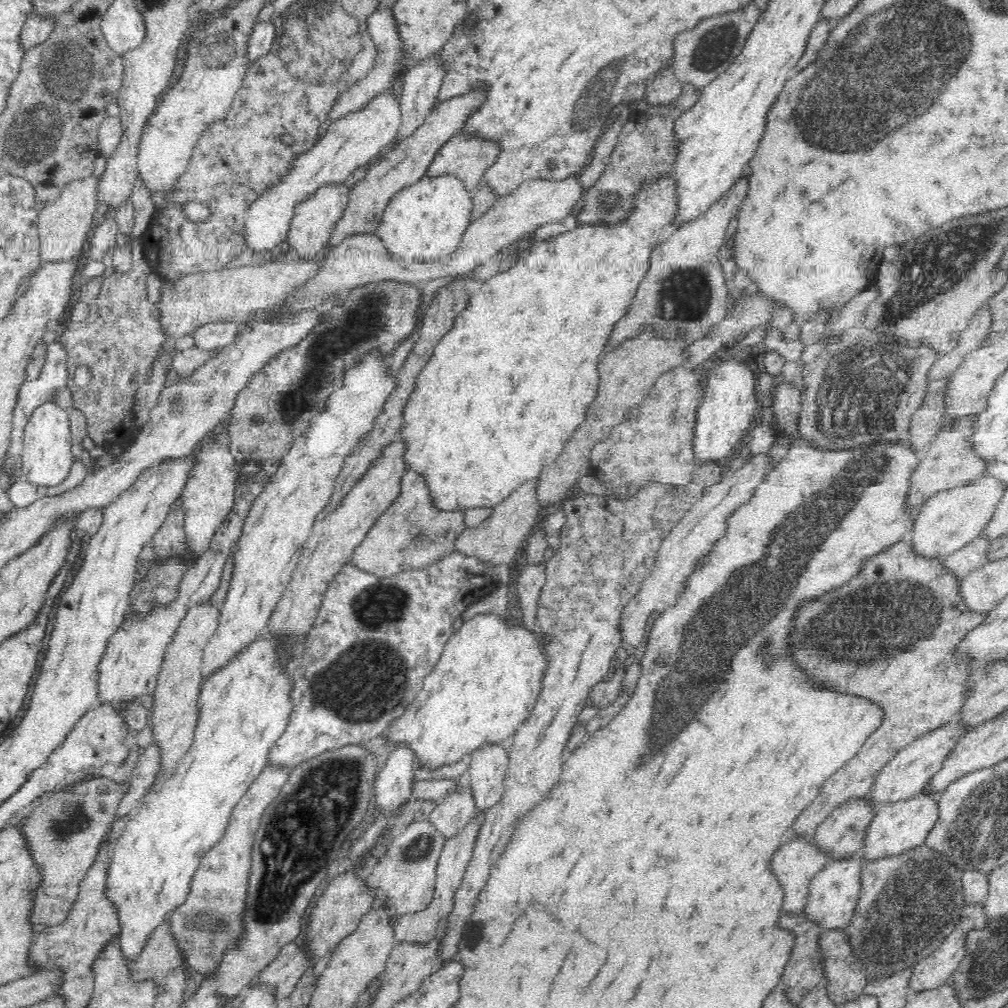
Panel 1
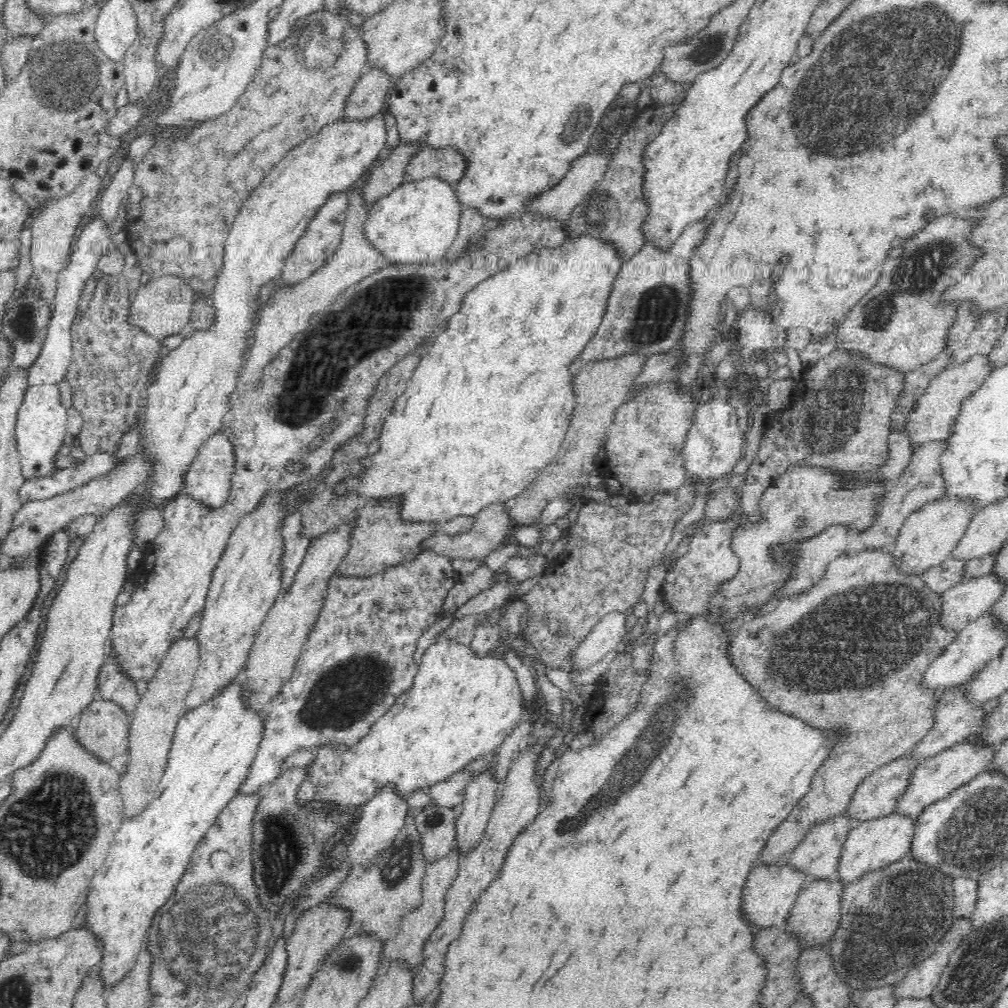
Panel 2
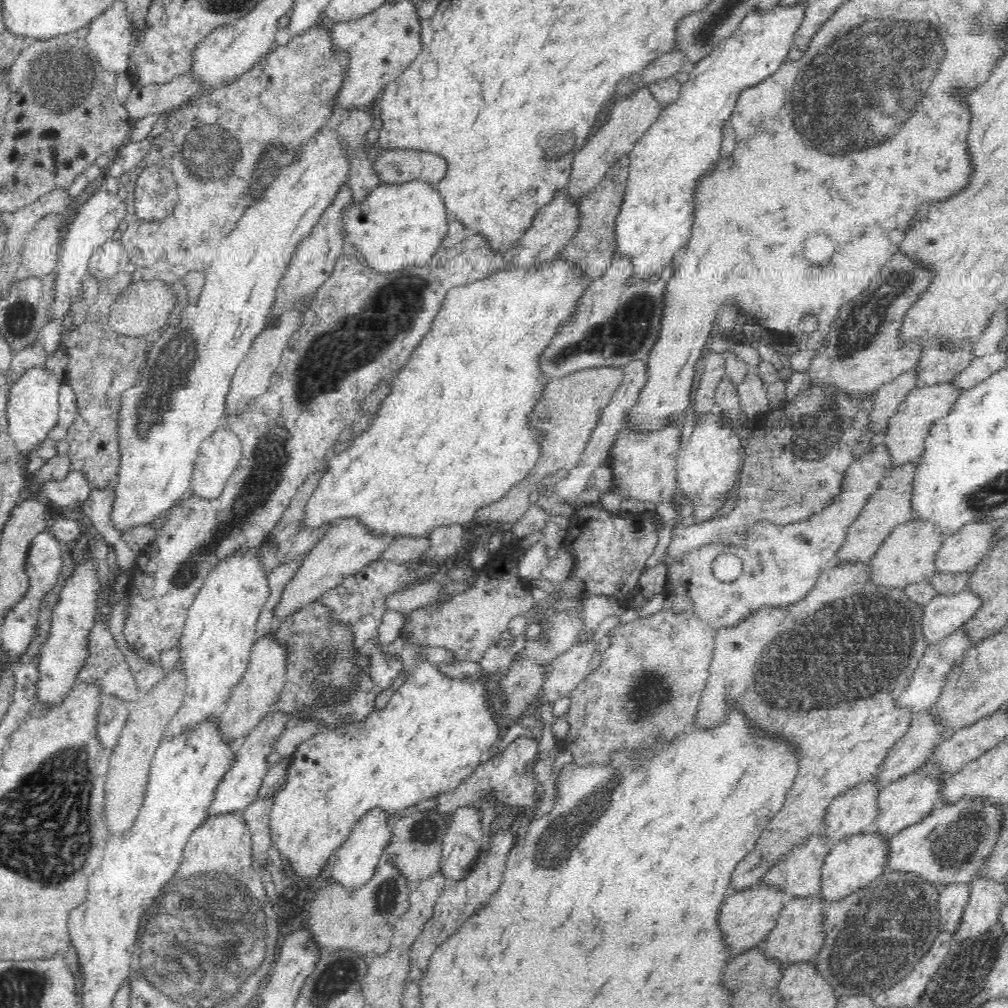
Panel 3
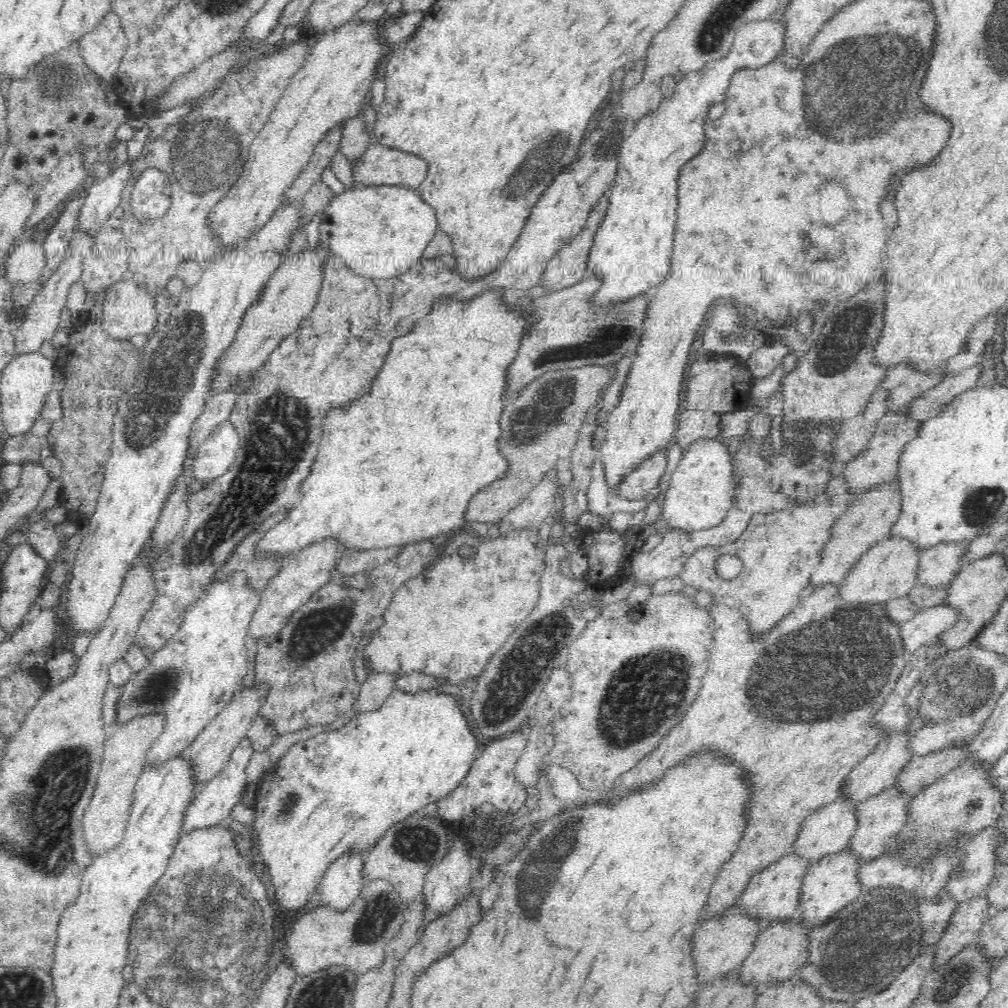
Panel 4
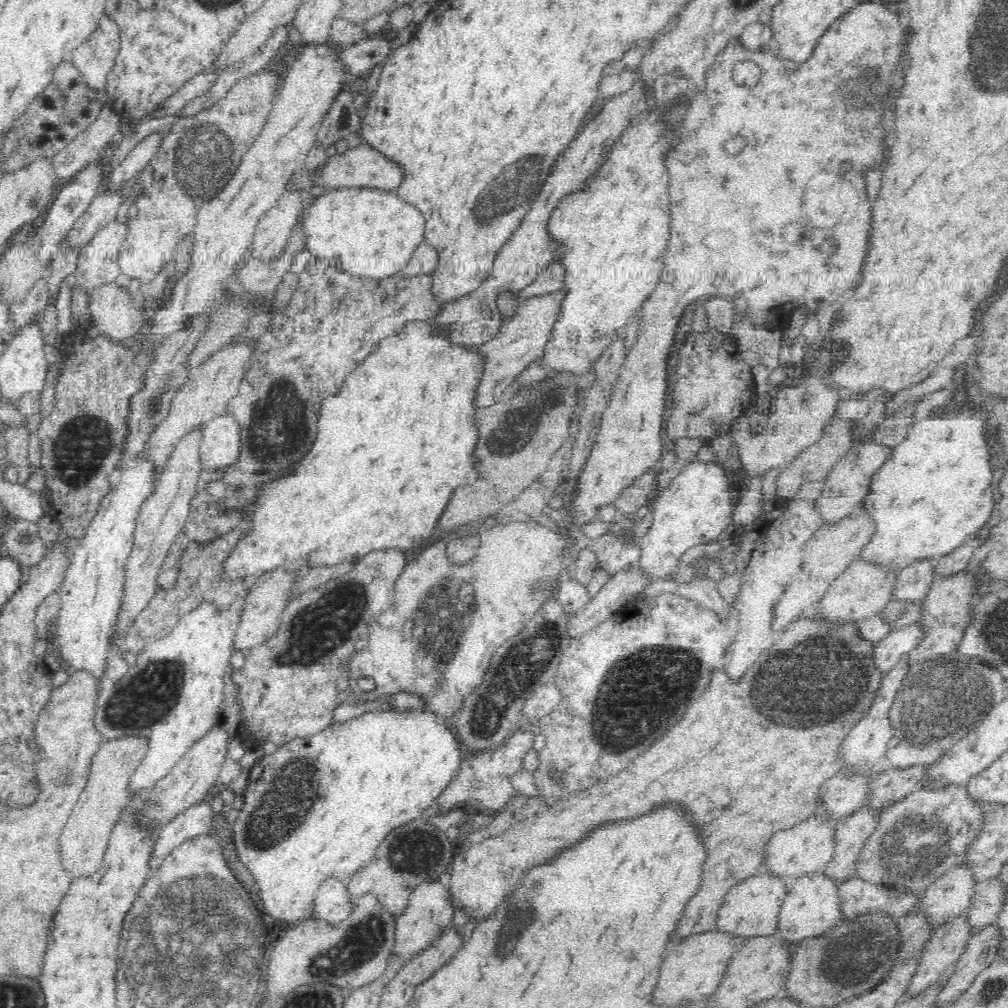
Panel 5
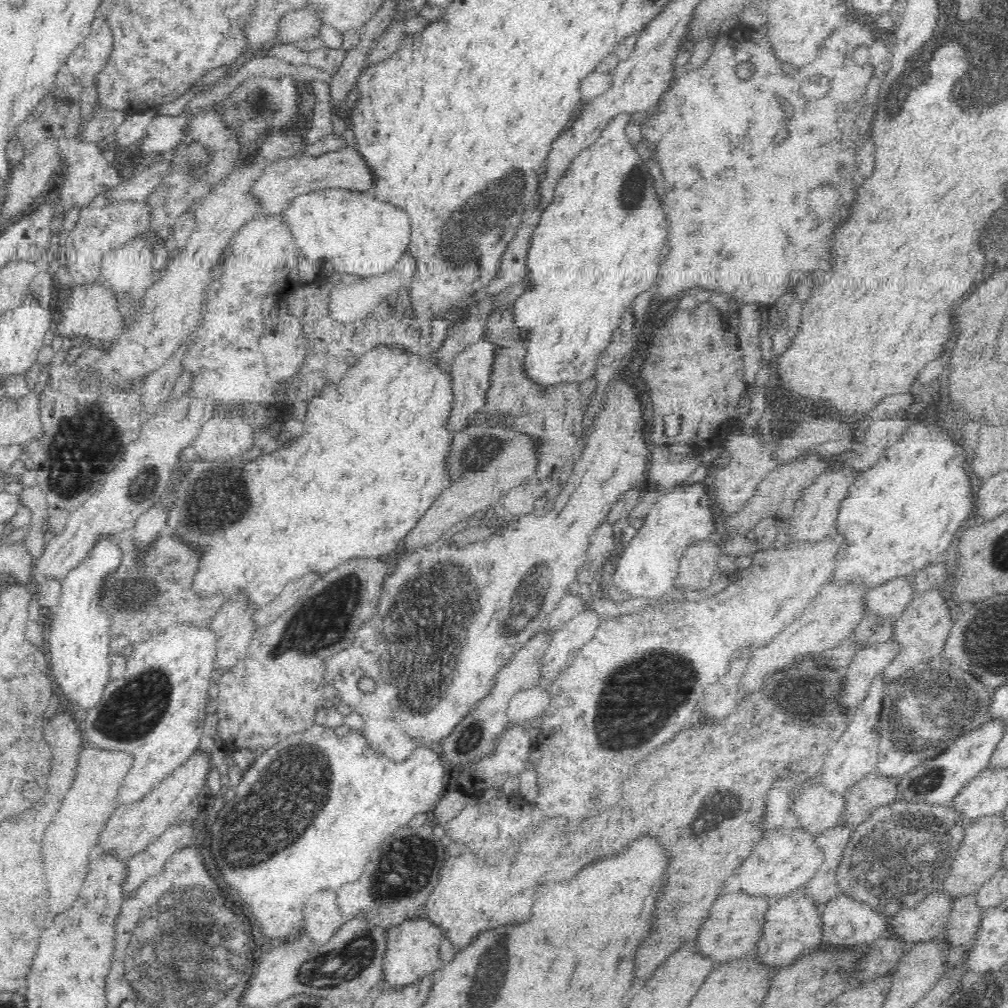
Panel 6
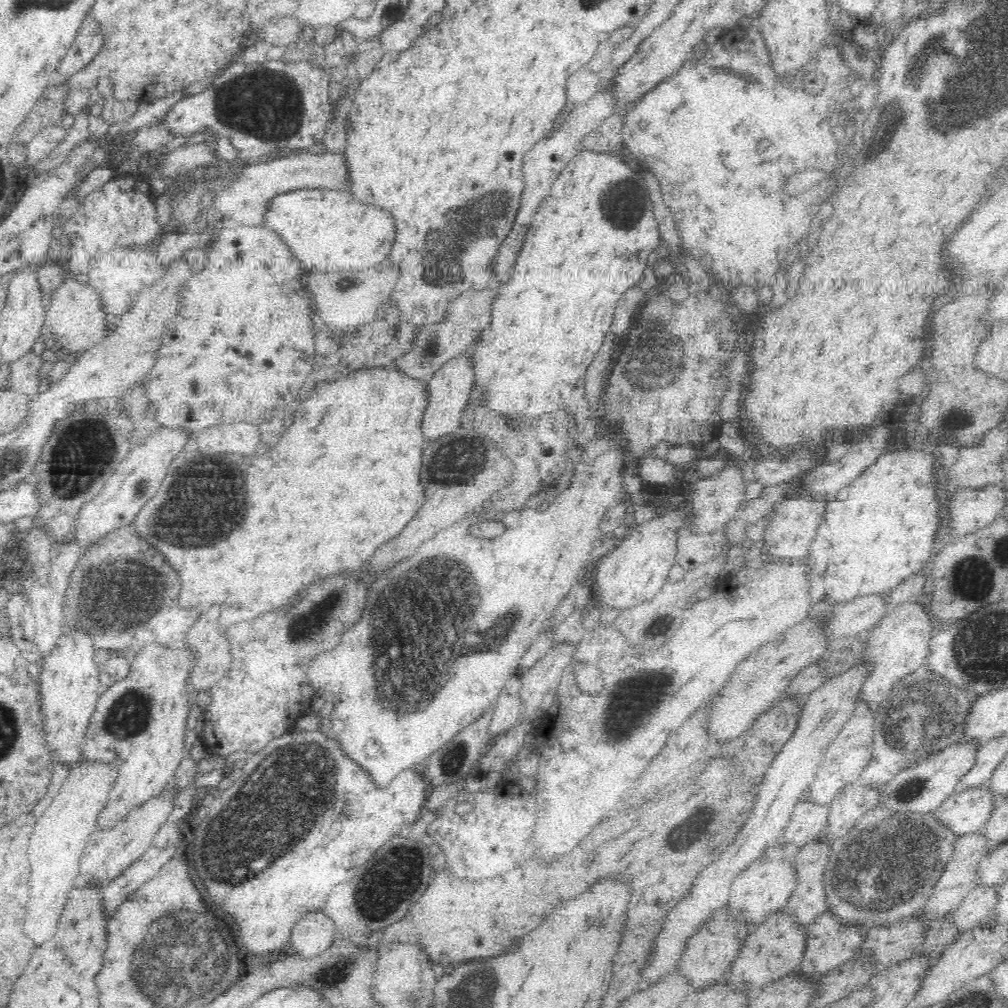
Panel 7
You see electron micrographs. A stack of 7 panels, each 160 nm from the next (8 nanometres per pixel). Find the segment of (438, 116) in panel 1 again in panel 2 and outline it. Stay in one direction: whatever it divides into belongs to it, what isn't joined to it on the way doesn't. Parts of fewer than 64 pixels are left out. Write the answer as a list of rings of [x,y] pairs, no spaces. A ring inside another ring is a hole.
[[[401,144],[390,156],[379,159],[379,164],[372,168],[363,185],[368,204],[402,184],[406,163],[413,152],[420,148],[420,144]]]

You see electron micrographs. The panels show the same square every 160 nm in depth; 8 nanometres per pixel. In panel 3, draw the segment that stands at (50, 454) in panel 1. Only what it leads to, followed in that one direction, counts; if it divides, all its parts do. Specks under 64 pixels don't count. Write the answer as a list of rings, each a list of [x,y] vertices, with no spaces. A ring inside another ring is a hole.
[[[36,365],[22,372],[22,376],[8,389],[6,404],[6,430],[13,440],[14,448],[26,459],[38,444],[48,438],[48,431],[58,424],[58,391],[61,382],[47,370],[46,366]]]

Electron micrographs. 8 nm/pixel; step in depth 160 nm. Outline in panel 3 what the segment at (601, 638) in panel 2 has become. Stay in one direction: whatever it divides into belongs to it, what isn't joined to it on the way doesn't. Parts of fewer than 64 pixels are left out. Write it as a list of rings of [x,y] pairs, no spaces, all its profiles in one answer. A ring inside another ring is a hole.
[[[593,639],[576,643],[570,650],[560,654],[552,664],[550,676],[544,680],[544,702],[555,704],[556,700],[572,692],[583,679],[592,656],[598,649],[598,641]]]

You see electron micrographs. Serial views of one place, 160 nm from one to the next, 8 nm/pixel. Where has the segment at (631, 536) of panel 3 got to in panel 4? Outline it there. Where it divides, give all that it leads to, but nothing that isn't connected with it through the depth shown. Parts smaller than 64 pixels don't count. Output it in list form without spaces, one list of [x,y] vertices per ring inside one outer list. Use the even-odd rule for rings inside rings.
[[[609,526],[594,532],[592,544],[587,546],[589,589],[603,592],[605,589],[616,586],[623,579],[615,572],[617,562],[625,558],[622,556],[621,535]]]

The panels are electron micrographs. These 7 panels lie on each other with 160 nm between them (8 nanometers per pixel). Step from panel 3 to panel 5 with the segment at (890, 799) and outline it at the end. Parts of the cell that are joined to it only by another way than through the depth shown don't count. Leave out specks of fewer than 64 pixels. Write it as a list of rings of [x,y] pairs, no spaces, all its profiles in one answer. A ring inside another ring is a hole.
[[[864,805],[836,826],[833,855],[822,870],[823,876],[836,886],[855,876],[858,867],[855,862],[860,861],[860,850],[878,824],[878,814],[880,812]]]

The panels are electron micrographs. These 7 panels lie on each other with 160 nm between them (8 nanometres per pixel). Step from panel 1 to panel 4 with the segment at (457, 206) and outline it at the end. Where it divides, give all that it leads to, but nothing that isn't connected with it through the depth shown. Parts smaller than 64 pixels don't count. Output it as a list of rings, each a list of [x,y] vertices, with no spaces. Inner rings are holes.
[[[365,185],[346,188],[342,194],[330,197],[321,208],[319,246],[324,247],[334,257],[338,257],[355,274],[370,279],[391,279],[404,274],[418,264],[424,248],[438,232],[433,210],[424,203],[414,189],[404,187]]]

